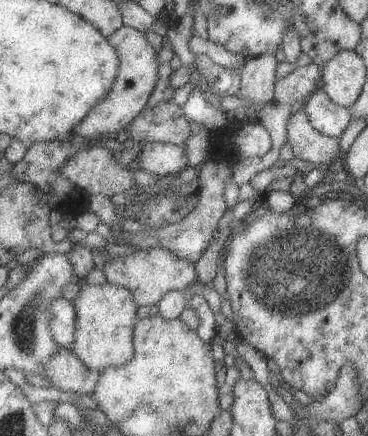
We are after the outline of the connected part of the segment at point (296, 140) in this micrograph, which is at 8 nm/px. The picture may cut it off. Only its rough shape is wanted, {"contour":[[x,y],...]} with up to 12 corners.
{"contour":[[302,106],[288,117],[293,156],[315,165],[340,160],[337,139],[314,130]]}

